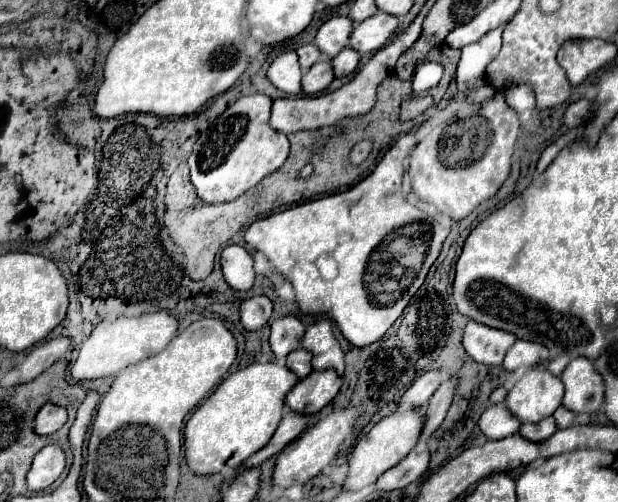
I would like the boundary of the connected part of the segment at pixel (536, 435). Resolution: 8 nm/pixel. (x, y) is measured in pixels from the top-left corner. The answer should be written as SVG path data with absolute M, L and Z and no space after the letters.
M554 416L550 418L544 418L536 424L522 424L520 426L520 434L526 436L528 440L544 440L548 436L552 436L556 432L556 422L554 422Z

